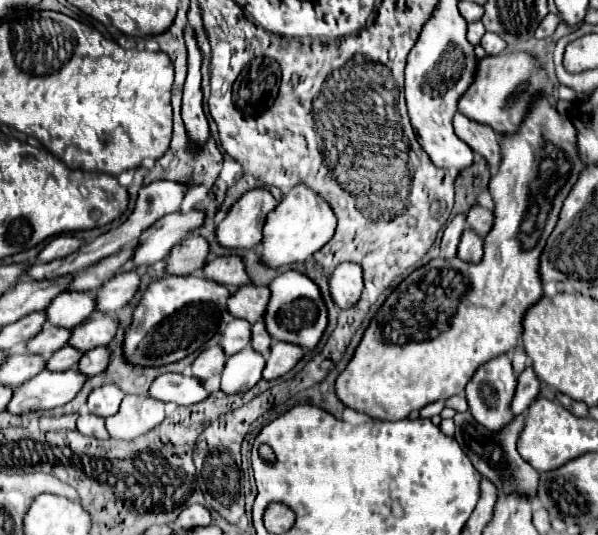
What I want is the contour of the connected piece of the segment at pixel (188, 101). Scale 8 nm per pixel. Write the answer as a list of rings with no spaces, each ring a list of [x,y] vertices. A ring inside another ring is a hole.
[[[193,28],[185,30],[185,44],[189,50],[189,74],[183,88],[183,104],[181,104],[181,116],[187,128],[187,134],[195,144],[203,144],[209,136],[207,118],[203,112],[203,90],[201,90],[201,62],[203,54],[199,50],[197,38]]]

